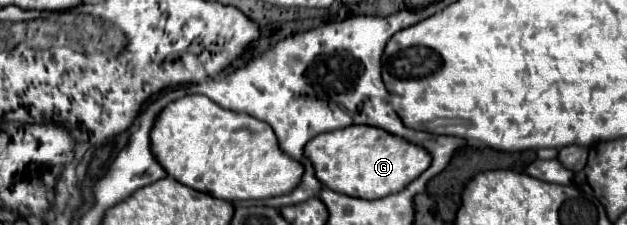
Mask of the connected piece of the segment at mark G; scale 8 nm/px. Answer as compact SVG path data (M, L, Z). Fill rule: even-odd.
M352 125L346 129L322 133L306 143L304 155L312 161L314 175L324 187L360 199L380 199L402 191L408 183L412 183L412 179L426 171L432 161L426 149L422 151L418 145L366 125Z

